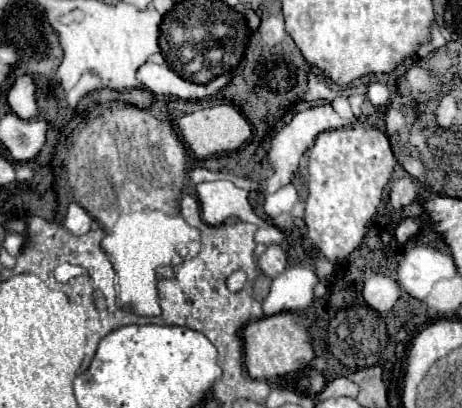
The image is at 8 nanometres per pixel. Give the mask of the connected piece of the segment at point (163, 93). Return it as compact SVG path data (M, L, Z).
M144 63L138 69L136 79L140 81L142 87L150 89L158 97L168 97L168 99L182 99L182 101L198 101L204 97L210 97L218 91L222 91L228 83L226 75L220 75L218 79L212 79L206 85L190 83L170 71L166 65L156 65L156 63Z

